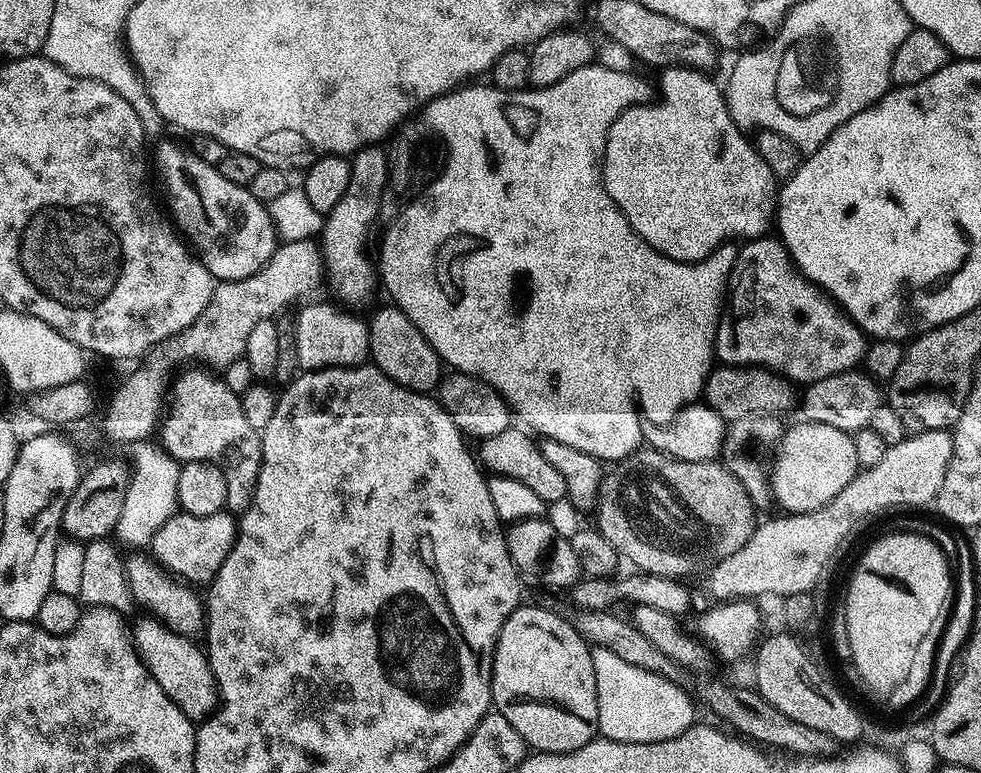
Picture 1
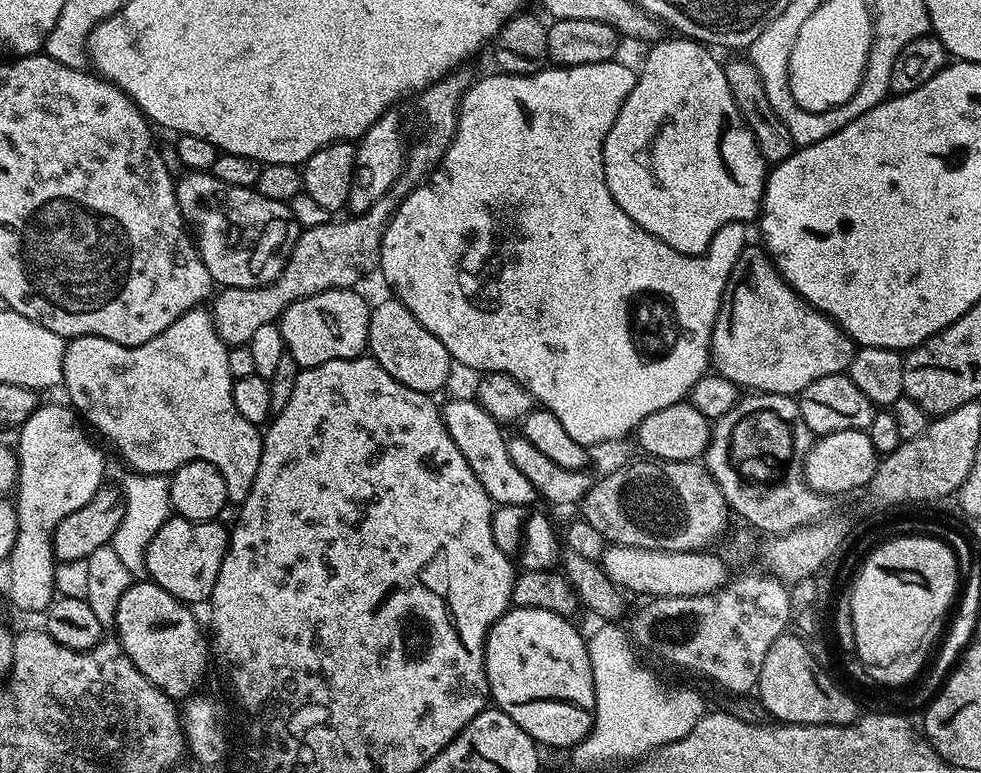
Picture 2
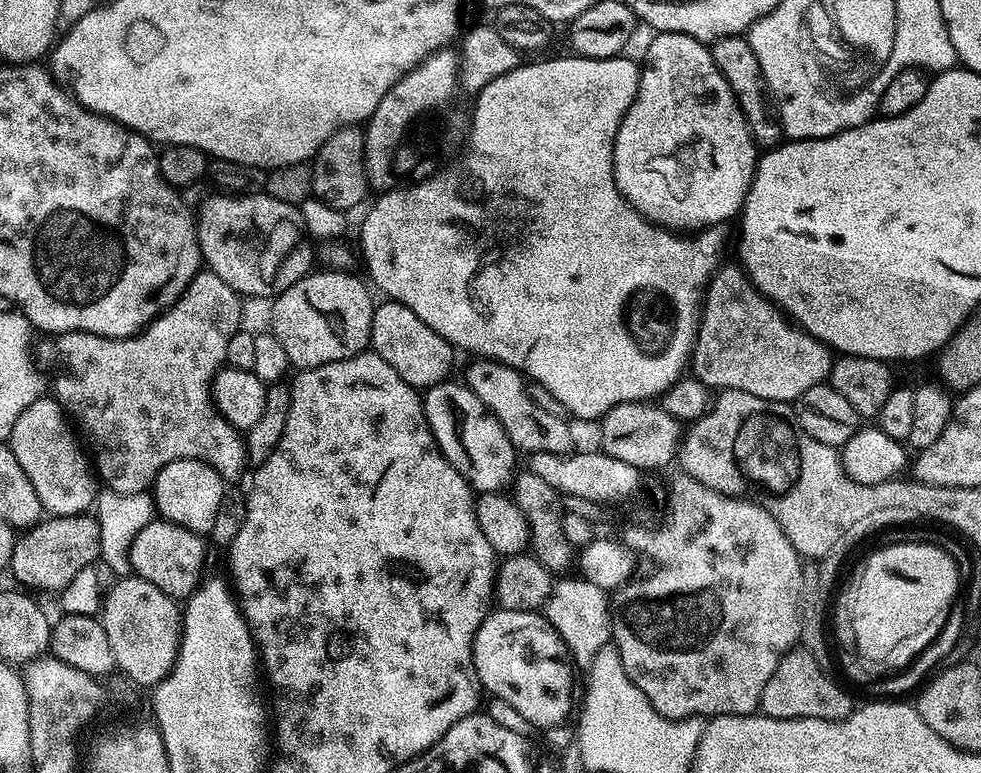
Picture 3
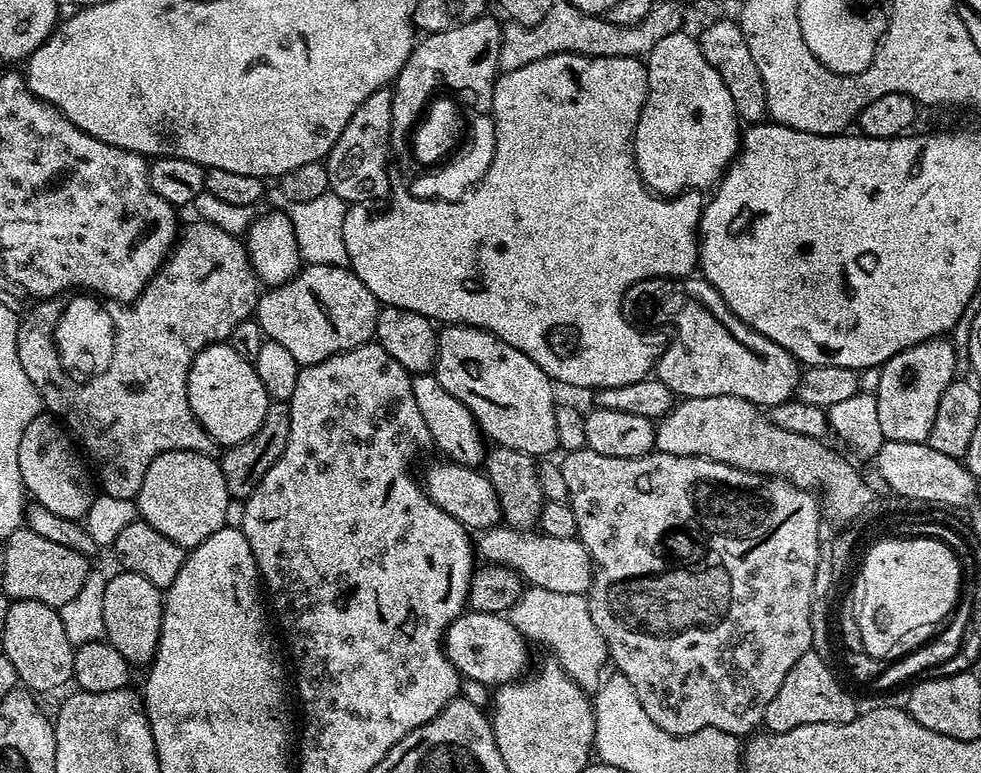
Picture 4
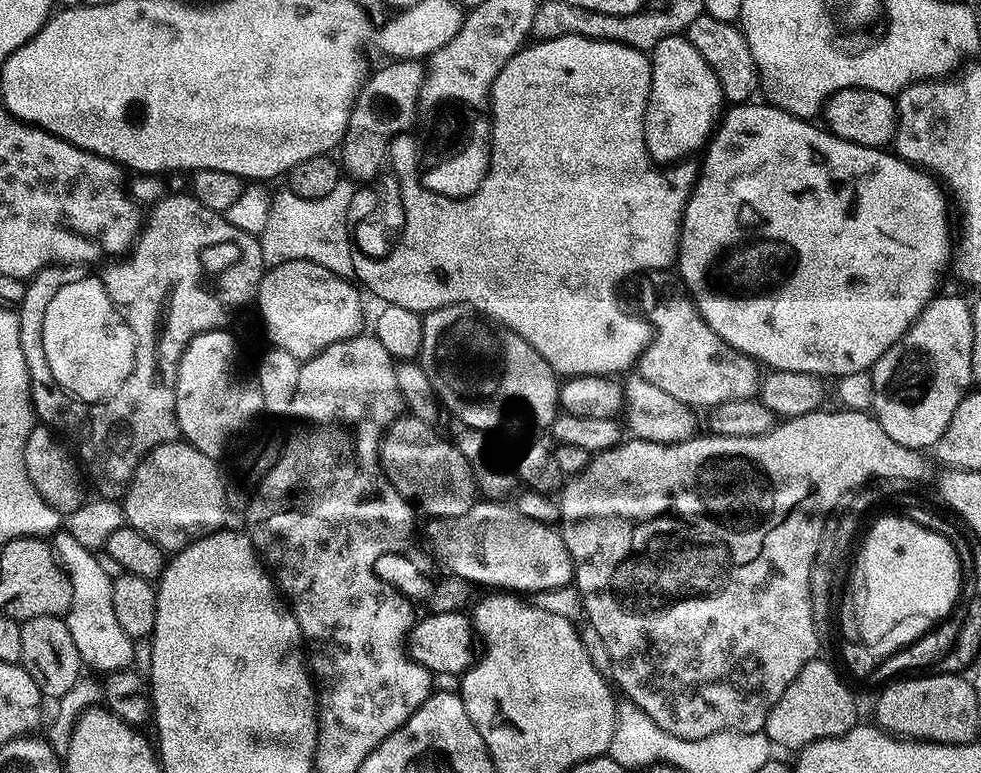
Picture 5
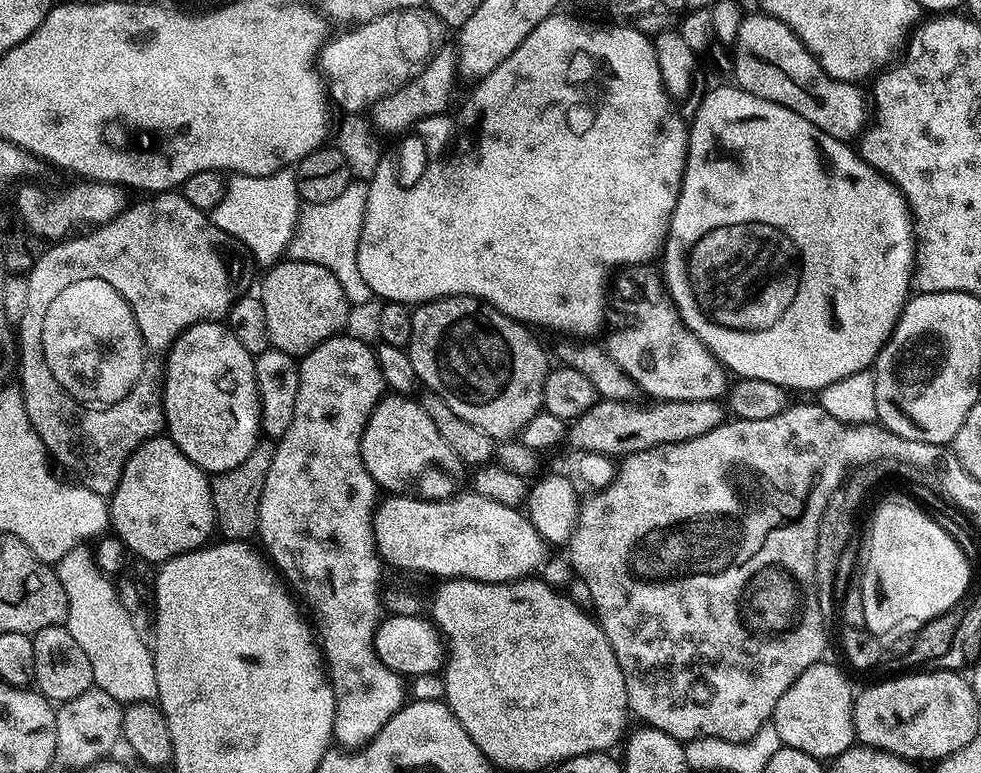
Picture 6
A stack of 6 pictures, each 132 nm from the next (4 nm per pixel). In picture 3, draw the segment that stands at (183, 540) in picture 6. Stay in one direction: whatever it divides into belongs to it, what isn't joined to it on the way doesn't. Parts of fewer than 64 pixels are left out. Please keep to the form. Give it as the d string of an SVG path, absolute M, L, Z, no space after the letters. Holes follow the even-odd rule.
M175 460L158 474L150 492L156 501L156 511L165 520L191 532L208 534L220 516L224 504L226 481L209 464L201 460Z

